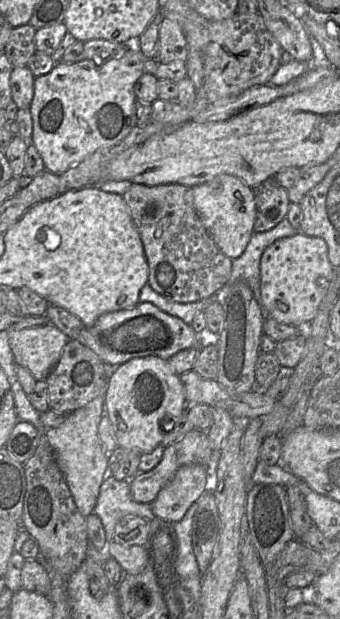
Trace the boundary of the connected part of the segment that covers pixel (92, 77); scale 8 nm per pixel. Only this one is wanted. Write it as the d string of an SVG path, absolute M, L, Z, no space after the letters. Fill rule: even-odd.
M134 45L129 46L125 53L118 58L112 58L104 62L94 62L89 59L83 59L74 63L57 62L54 64L52 70L34 79L34 95L31 101L29 110L32 117L33 131L30 139L30 144L34 145L40 157L43 160L45 171L54 174L61 174L68 170L73 165L83 161L89 155L93 154L97 149L108 147L121 142L136 125L135 102L136 96L134 93L134 84L144 73L144 61L146 58L141 51Z

